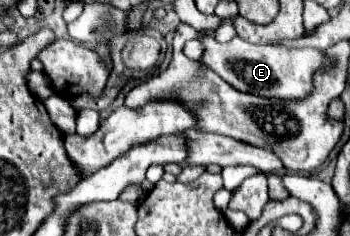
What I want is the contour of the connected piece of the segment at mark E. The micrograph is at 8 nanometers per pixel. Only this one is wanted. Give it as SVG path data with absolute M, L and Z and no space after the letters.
M203 30L199 36L199 42L205 48L201 62L241 92L259 94L265 98L303 98L313 88L313 72L327 62L319 50L309 48L287 50L285 46L257 46L237 36L227 44L219 44L215 40L215 32L217 30Z

